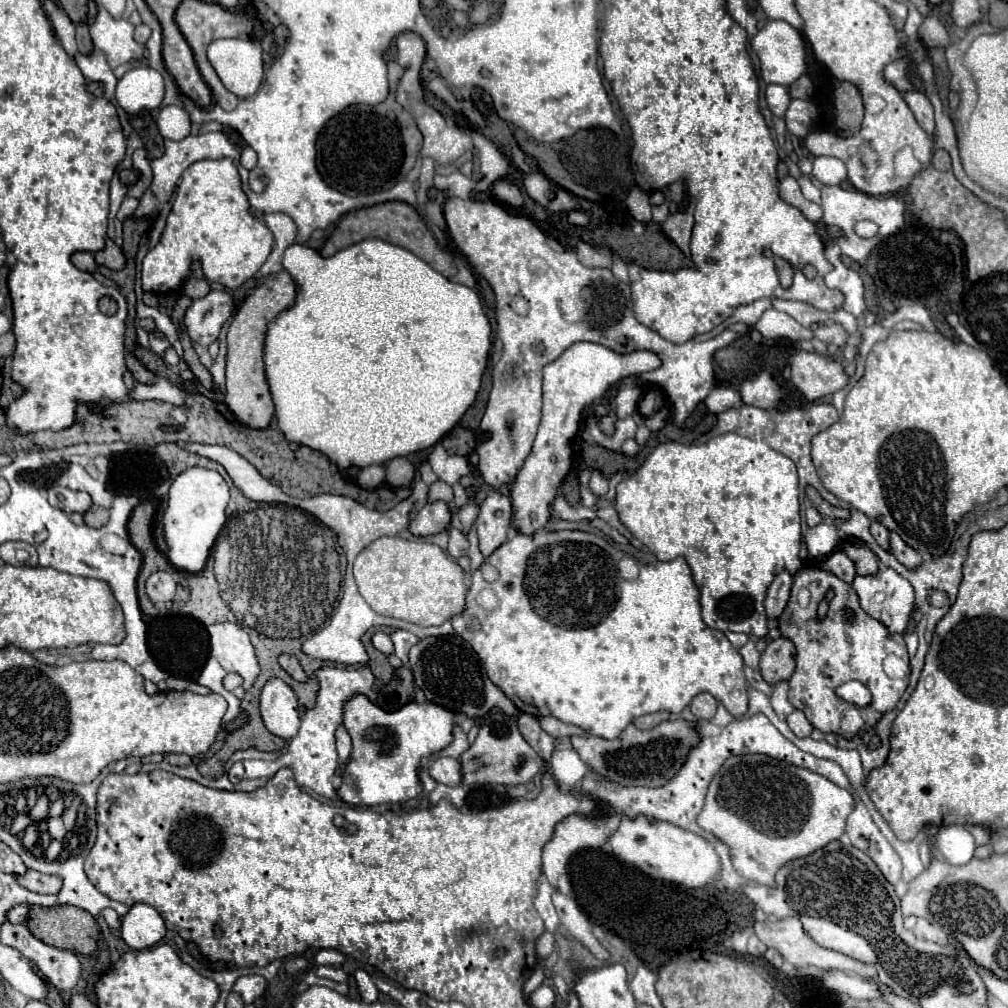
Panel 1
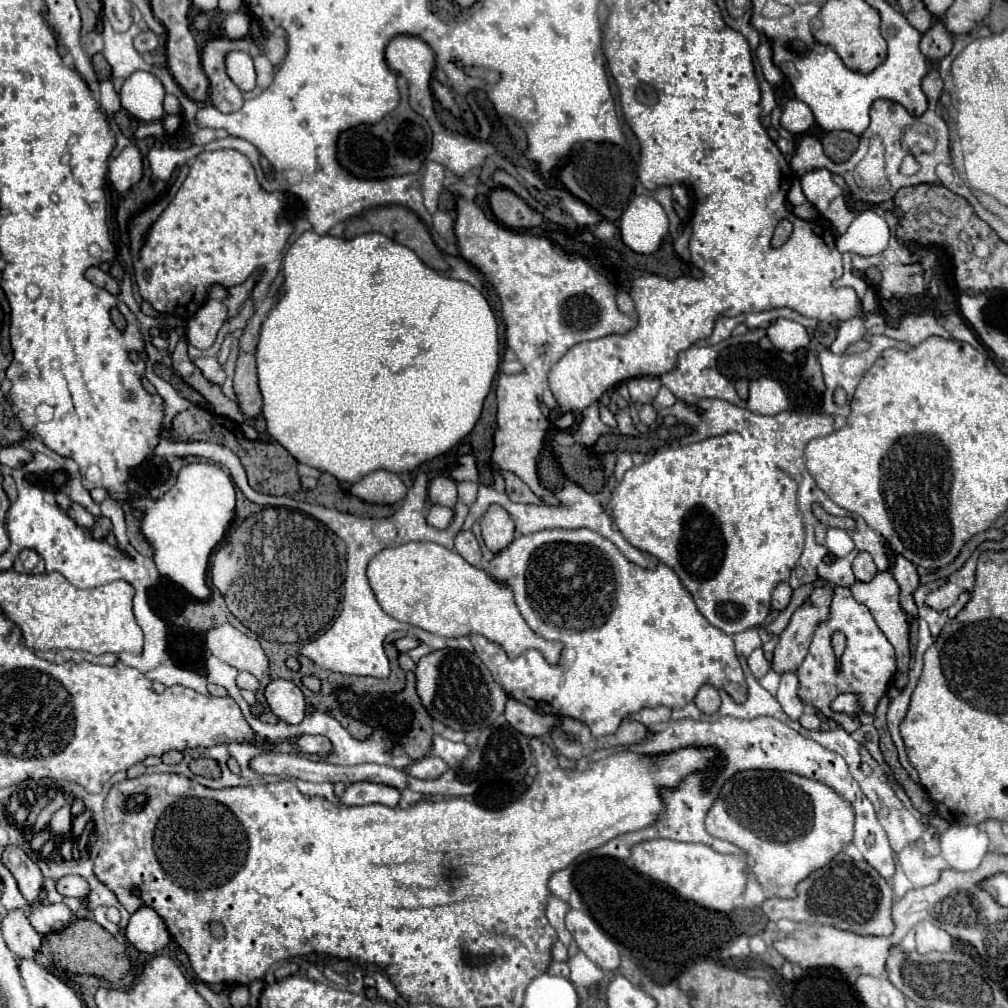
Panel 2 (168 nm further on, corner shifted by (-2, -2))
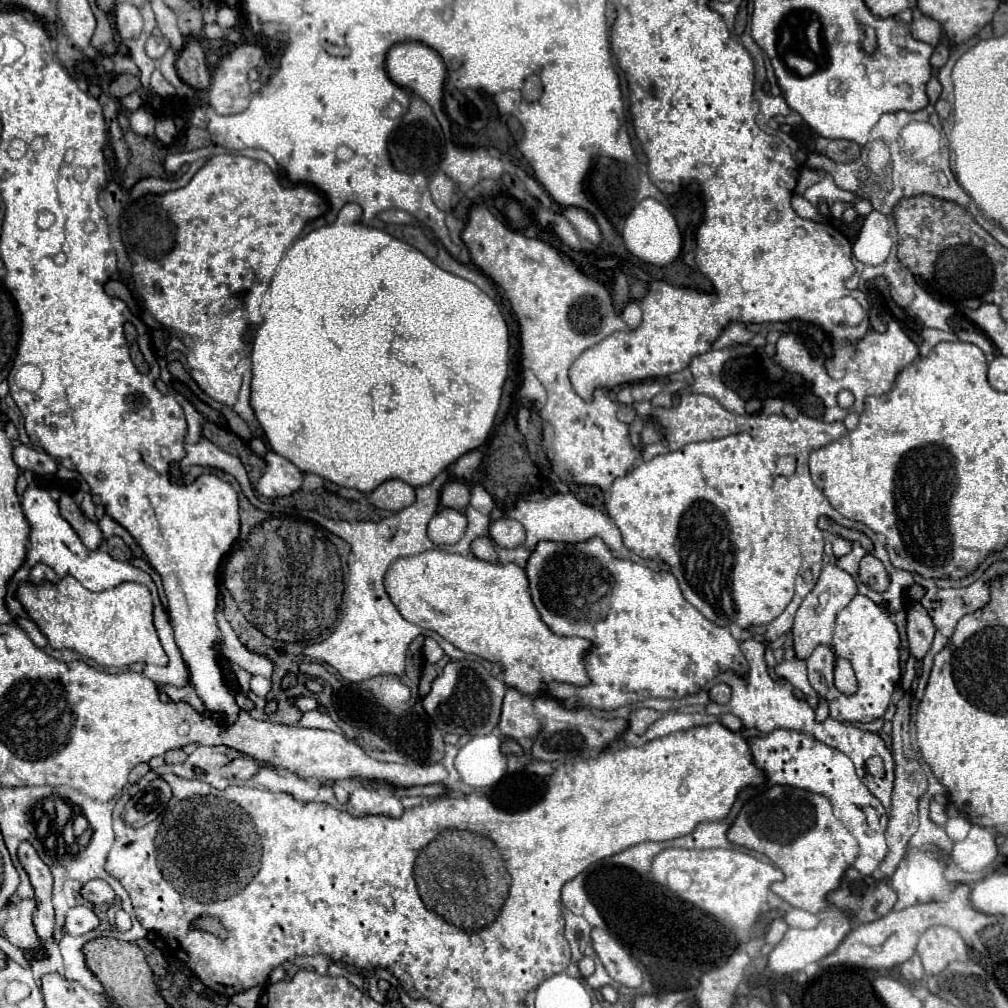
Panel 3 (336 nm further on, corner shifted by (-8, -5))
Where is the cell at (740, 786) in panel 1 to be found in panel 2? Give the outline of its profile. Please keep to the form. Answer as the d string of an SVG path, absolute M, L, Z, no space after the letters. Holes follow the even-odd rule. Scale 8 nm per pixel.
M747 770L729 778L705 826L713 838L739 846L751 860L759 884L777 898L795 898L795 888L811 872L829 864L853 840L853 810L829 786L789 772Z

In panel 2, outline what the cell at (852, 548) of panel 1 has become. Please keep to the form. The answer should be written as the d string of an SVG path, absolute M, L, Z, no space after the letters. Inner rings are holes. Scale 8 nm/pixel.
M867 552L857 554L857 558L853 560L853 574L859 582L863 582L863 580L869 582L869 580L875 578L877 568L875 568L875 562L873 562L871 554L867 554Z

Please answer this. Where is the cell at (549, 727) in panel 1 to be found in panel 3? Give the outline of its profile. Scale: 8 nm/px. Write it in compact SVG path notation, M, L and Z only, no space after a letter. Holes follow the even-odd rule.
M507 689L499 729L505 737L513 739L535 737L541 729L541 721L535 717L533 699L519 693L517 689Z

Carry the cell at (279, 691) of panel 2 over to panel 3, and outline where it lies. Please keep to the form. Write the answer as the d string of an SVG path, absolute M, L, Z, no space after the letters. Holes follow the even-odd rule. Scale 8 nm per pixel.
M297 695L297 697L291 697L291 703L301 711L301 713L307 713L307 711L313 711L317 707L317 701L313 697L303 697L303 695Z

